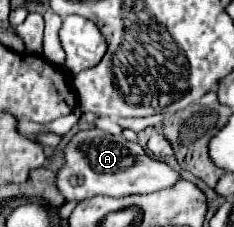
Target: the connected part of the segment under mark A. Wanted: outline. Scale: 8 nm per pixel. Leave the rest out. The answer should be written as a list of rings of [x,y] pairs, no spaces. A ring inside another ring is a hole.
[[[100,129],[76,133],[64,151],[64,157],[66,163],[56,173],[56,185],[66,201],[84,201],[94,195],[126,197],[134,193],[152,193],[168,189],[182,179],[170,165],[152,159],[142,145],[130,143],[124,137],[108,135]]]

